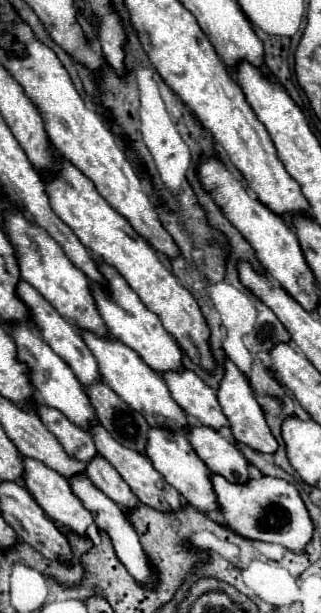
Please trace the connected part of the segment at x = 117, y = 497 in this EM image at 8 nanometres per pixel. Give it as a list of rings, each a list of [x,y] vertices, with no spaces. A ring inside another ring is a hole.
[[[96,455],[94,459],[90,459],[86,463],[86,471],[84,473],[114,503],[122,505],[124,509],[134,509],[136,507],[136,503],[138,503],[136,495],[130,491],[130,487],[126,485],[126,481],[122,481],[122,477],[118,475],[118,471],[102,455]]]

